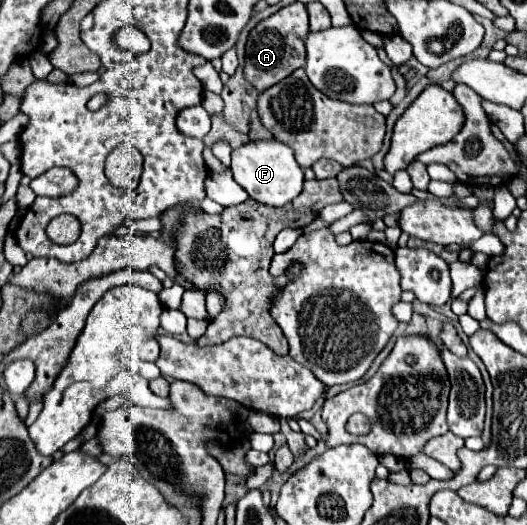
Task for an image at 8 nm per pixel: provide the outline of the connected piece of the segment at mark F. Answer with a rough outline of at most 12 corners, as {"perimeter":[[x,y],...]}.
{"perimeter":[[283,142],[233,150],[235,182],[265,206],[301,194],[303,170]]}

